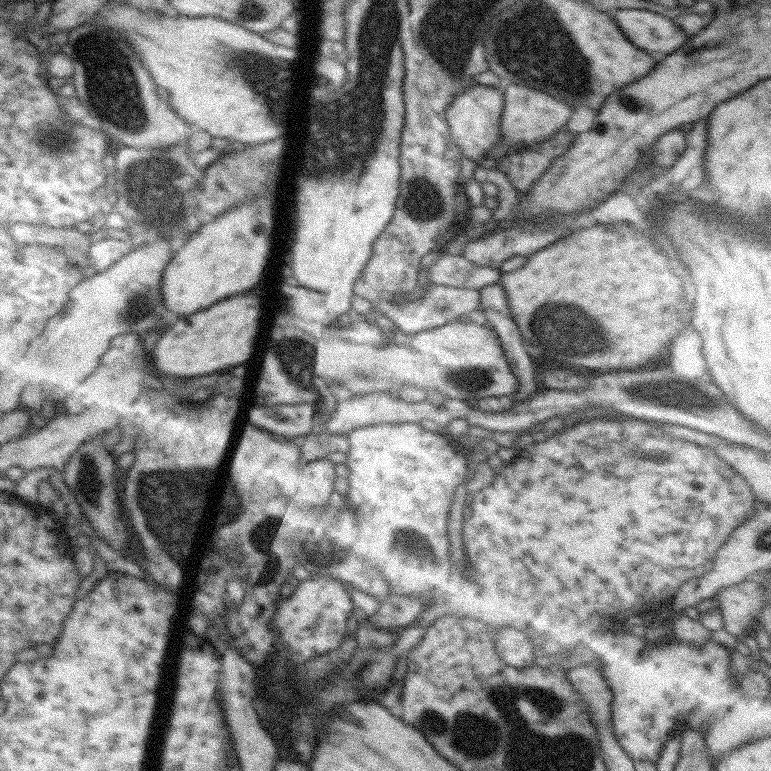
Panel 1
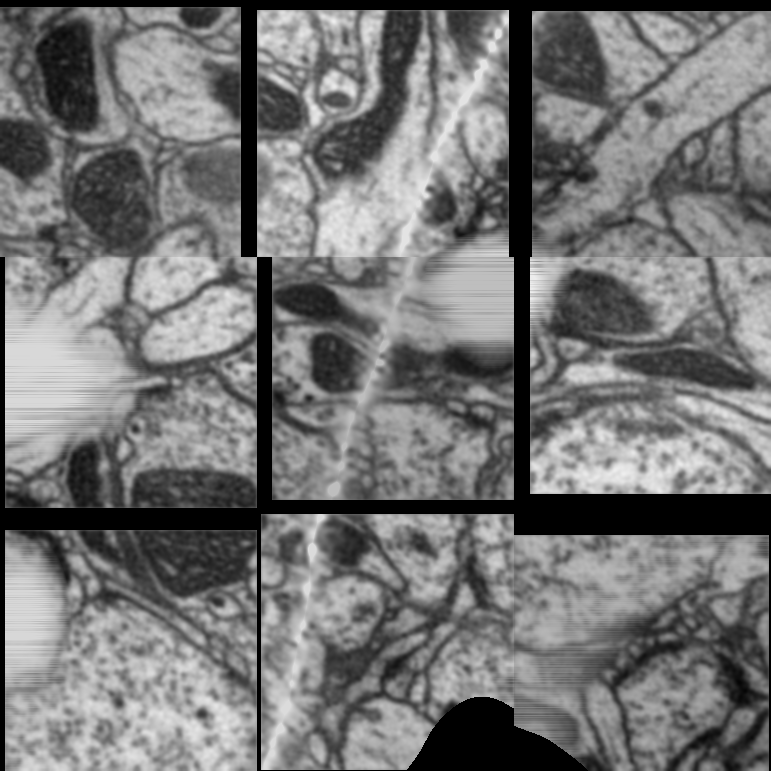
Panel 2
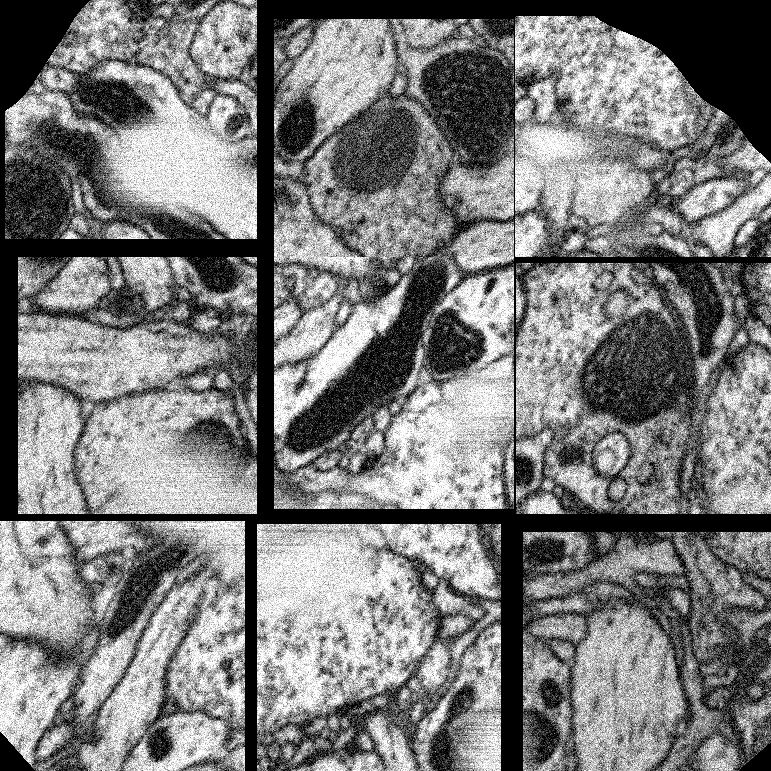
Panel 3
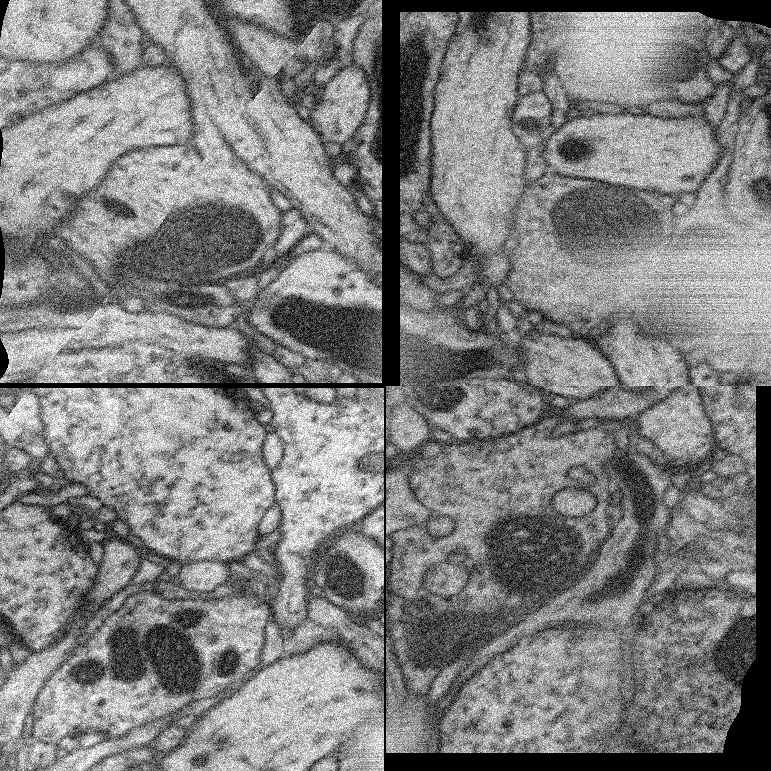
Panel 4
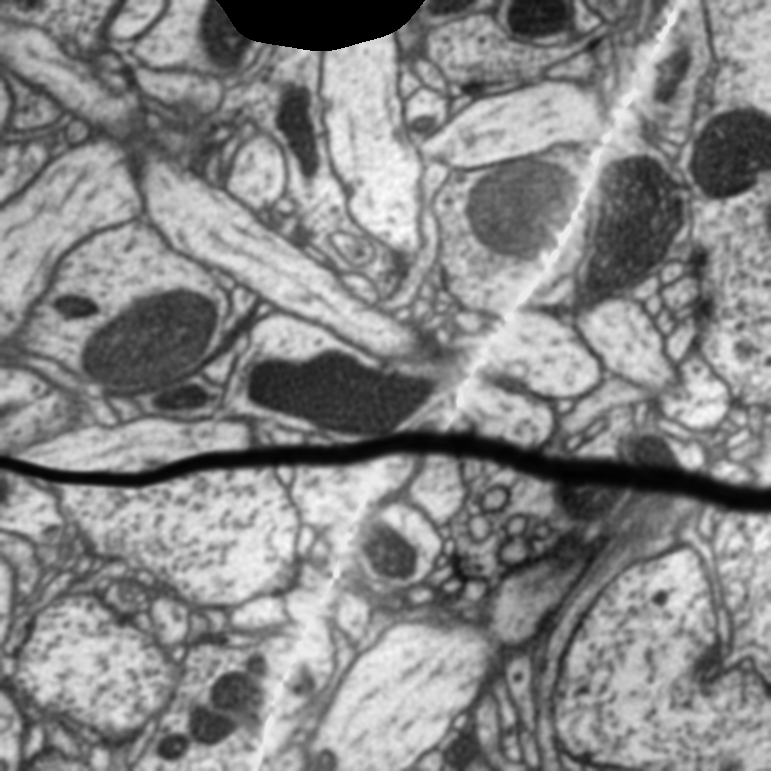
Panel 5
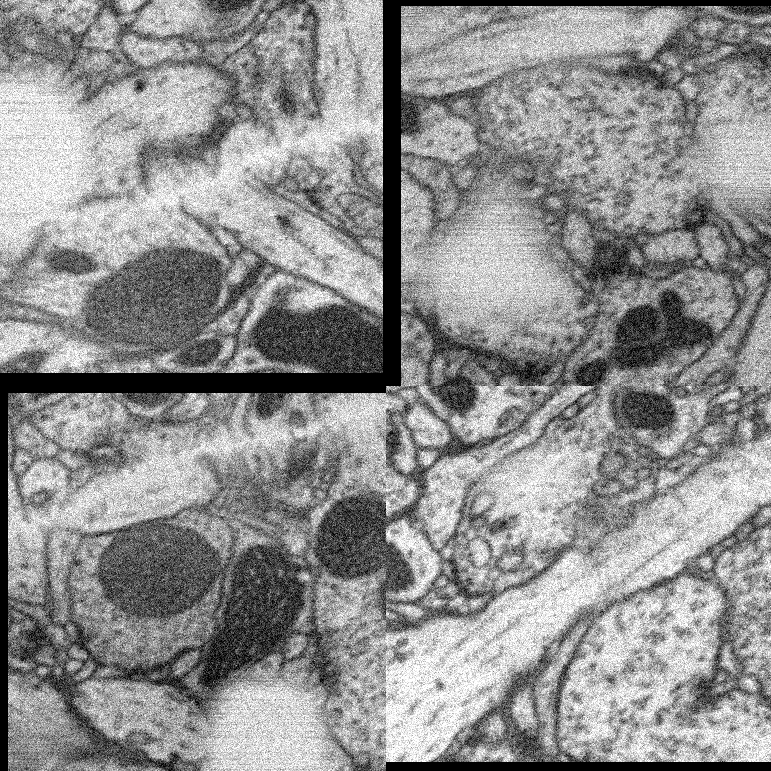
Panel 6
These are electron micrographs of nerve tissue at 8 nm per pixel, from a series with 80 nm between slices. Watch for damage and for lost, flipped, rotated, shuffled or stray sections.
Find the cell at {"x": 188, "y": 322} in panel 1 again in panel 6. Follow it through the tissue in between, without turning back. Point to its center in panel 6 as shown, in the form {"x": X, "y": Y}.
{"x": 156, "y": 719}

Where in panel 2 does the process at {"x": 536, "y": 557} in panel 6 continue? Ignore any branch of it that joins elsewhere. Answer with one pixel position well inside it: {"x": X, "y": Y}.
{"x": 243, "y": 485}

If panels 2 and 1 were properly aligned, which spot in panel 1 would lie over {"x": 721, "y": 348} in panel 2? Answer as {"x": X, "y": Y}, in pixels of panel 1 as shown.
{"x": 706, "y": 376}

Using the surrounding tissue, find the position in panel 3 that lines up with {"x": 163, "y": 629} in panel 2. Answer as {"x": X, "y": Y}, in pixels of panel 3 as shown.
{"x": 717, "y": 417}

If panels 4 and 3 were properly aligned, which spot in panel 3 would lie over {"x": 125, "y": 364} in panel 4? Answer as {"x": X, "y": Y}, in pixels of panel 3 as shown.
{"x": 223, "y": 613}

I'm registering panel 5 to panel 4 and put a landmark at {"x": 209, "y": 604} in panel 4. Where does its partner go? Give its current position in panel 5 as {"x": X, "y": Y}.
{"x": 269, "y": 641}

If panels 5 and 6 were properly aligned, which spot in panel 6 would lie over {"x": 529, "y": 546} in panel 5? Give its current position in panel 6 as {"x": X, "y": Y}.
{"x": 532, "y": 568}

